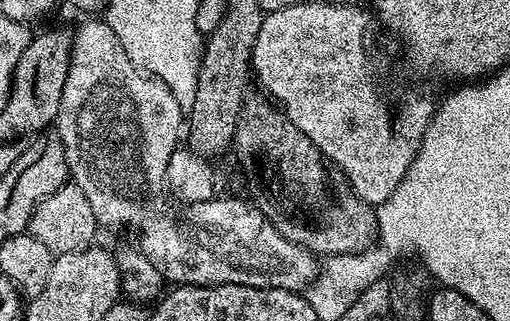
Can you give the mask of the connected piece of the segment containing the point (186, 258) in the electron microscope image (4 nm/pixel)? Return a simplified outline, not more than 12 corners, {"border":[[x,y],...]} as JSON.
{"border":[[85,17],[55,124],[105,227],[170,284],[304,292],[252,202],[161,211],[183,107]]}

